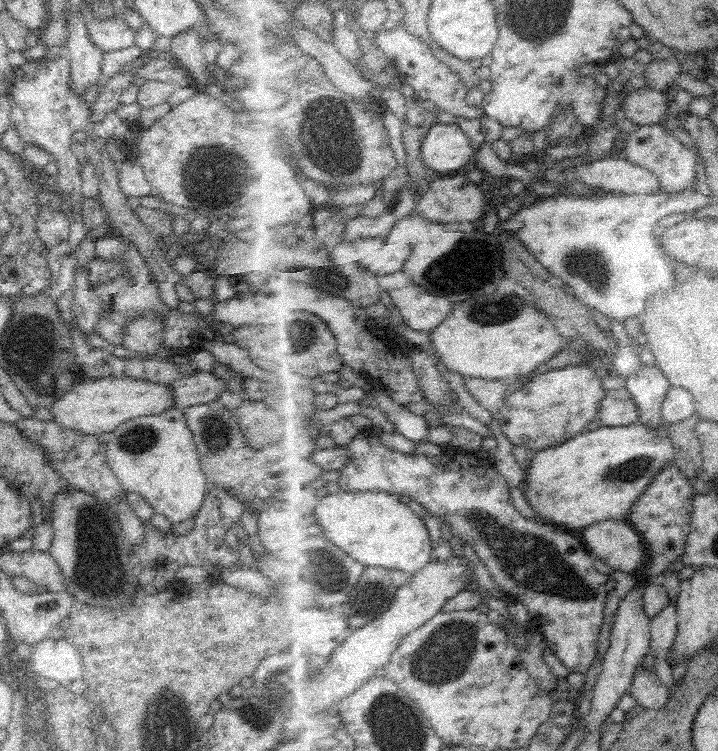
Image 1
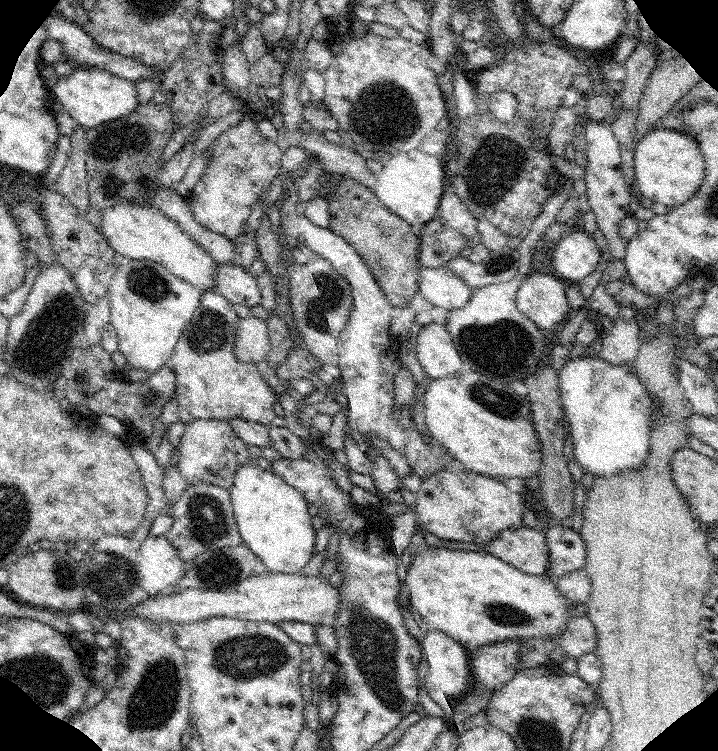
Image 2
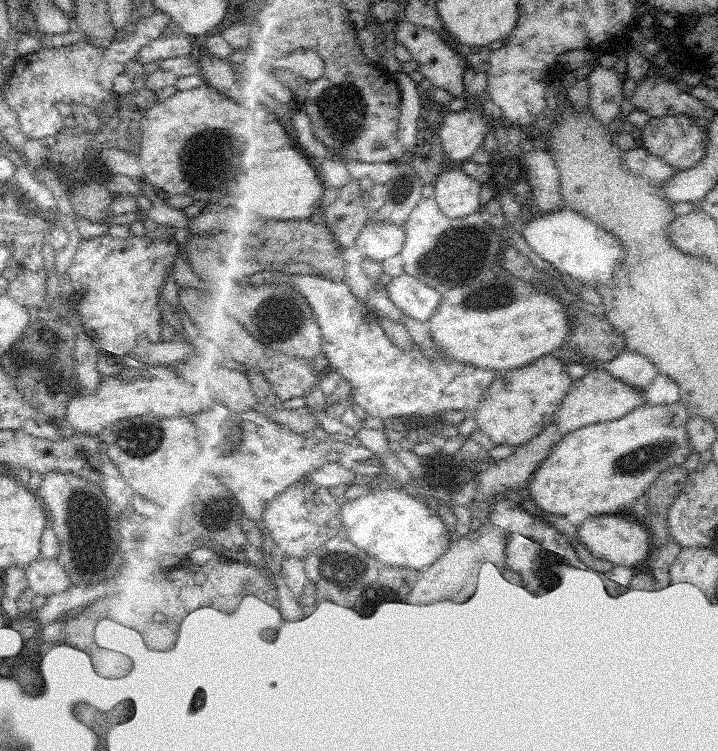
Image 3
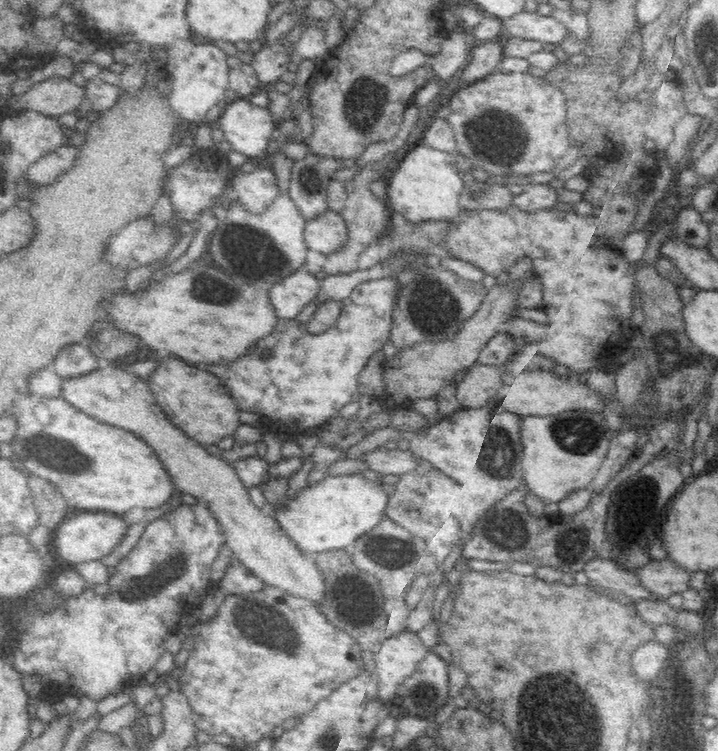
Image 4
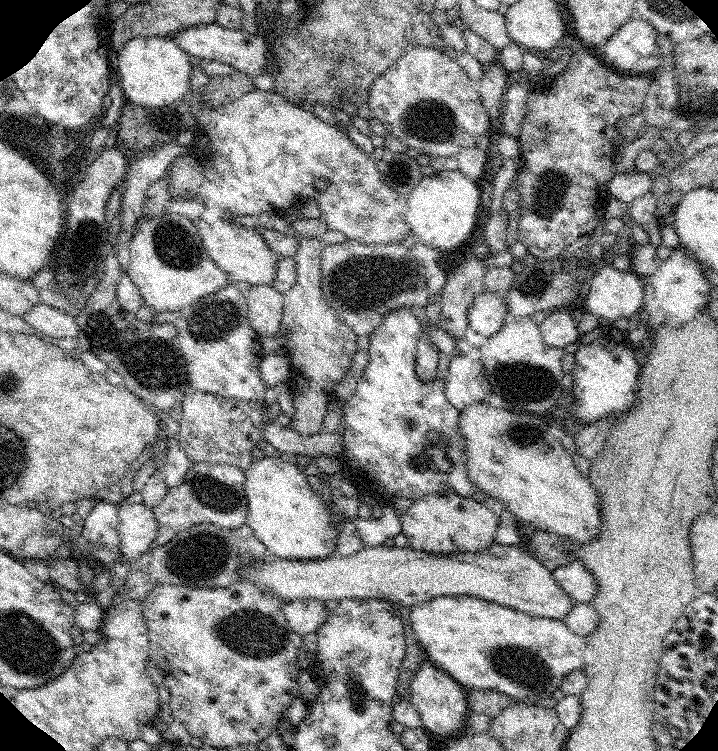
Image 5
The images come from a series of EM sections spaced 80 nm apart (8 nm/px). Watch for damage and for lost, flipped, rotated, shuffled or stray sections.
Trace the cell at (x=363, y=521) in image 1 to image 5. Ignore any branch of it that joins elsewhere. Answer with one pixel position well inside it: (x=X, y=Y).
(x=284, y=513)

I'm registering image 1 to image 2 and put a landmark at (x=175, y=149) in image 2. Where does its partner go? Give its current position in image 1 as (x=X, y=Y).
(x=78, y=314)

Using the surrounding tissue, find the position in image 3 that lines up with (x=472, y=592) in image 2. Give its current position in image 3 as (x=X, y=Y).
(x=582, y=467)

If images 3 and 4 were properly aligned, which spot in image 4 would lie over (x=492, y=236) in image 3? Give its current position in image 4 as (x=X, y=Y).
(x=222, y=236)

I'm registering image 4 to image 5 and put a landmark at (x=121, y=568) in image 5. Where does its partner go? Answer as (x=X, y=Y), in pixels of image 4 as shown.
(x=383, y=694)

